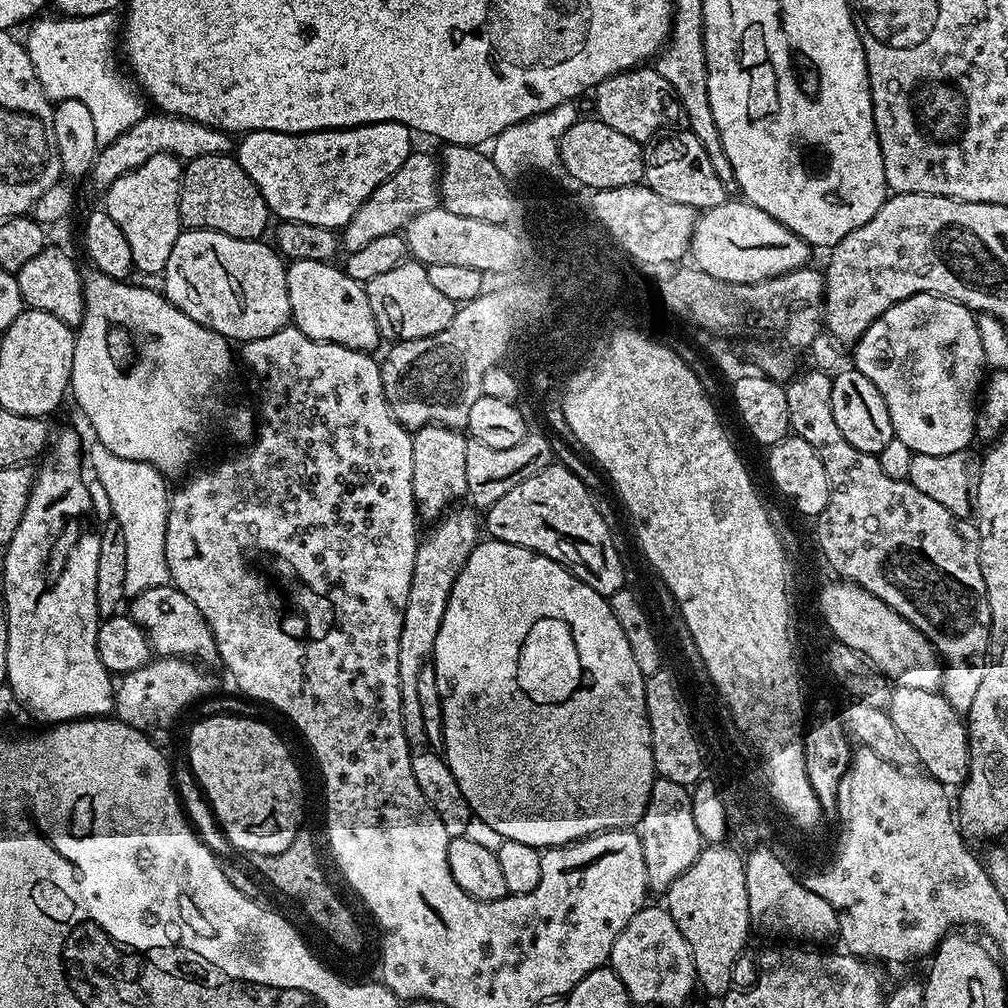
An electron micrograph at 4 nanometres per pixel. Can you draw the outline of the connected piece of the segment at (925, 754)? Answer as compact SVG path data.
M893 687L892 697L886 709L888 716L906 734L910 741L910 746L914 746L914 754L917 761L922 765L923 771L929 776L933 776L945 786L959 786L963 784L968 776L968 730L961 713L955 712L950 706L950 702L939 691L914 690L913 688Z

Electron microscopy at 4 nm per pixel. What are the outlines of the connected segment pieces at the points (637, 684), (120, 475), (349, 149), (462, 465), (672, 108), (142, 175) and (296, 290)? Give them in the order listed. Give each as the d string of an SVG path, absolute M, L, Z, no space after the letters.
M488 538L485 541L485 544L484 541L477 543L454 582L432 651L444 711L442 756L457 779L475 819L493 828L497 837L526 842L526 846L541 850L573 844L600 832L628 830L639 825L648 805L652 781L657 779L646 714L646 678L642 670L638 670L638 662L634 662L634 650L630 650L630 642L626 642L626 634L622 634L622 626L618 626L618 618L614 618L611 603L550 558L501 540Z
M77 415L74 430L80 435L83 451L92 459L92 472L112 507L115 527L122 530L126 542L125 590L129 597L142 590L169 583L166 560L166 534L168 533L168 505L170 503L169 481L154 466L130 458L118 458L98 438L90 418Z
M387 120L381 124L362 124L358 128L338 128L323 132L249 132L239 141L234 155L242 170L258 186L268 203L269 213L281 221L306 222L333 230L343 229L354 218L358 206L386 178L400 169L402 162L414 151L413 133L404 124Z
M436 424L417 429L413 433L411 457L413 459L414 496L417 513L424 519L443 517L457 502L468 494L466 486L466 446L468 440L463 431L441 428Z
M637 66L618 76L607 76L601 84L596 85L595 96L595 115L598 119L618 130L618 134L626 134L626 138L641 142L651 141L667 125L664 123L678 112L678 101L666 78L656 73L652 66Z
M169 152L154 154L142 166L127 172L118 178L103 193L103 207L118 222L118 230L126 234L126 242L130 242L130 254L137 272L163 273L166 262L170 258L170 250L174 250L174 242L180 237L180 177L182 164Z
M294 260L287 265L291 323L302 330L302 334L315 340L371 353L372 347L381 343L382 337L374 318L374 310L370 310L365 285L350 278L343 267L336 266L332 262L309 260Z

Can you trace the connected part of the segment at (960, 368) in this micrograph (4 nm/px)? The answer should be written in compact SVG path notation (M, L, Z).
M911 296L882 314L854 345L854 367L866 374L890 410L895 439L906 442L913 454L954 454L965 451L976 436L978 397L986 376L982 340L972 309L944 296Z

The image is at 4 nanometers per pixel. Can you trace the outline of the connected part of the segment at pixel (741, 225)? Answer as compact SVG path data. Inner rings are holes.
M729 198L699 213L692 235L690 260L706 274L726 283L756 284L805 267L809 263L808 252L810 245L782 226L782 222L770 218L770 214L743 198Z

